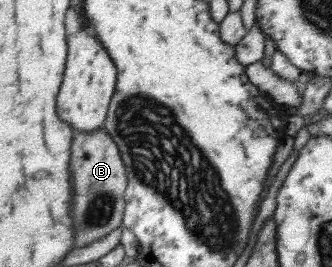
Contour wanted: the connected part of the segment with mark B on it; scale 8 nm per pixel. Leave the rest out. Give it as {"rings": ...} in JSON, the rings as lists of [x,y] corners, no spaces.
{"rings":[[[100,127],[92,132],[75,132],[74,141],[76,143],[72,145],[72,171],[76,173],[76,181],[72,183],[74,201],[70,214],[76,221],[76,247],[82,247],[123,226],[129,185],[120,149],[106,129]]]}

